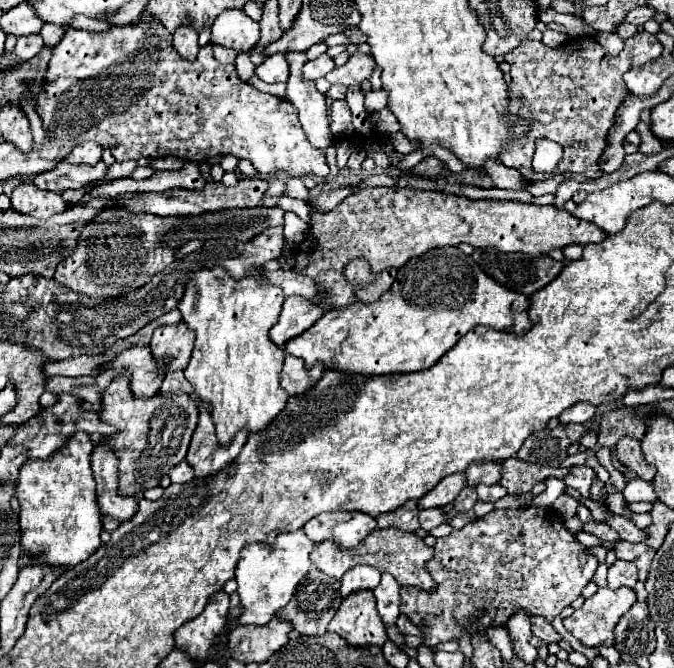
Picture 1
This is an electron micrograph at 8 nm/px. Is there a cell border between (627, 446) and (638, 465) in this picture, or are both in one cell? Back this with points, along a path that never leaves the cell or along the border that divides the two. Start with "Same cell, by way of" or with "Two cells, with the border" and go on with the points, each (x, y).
Same cell, by way of (631, 458)

